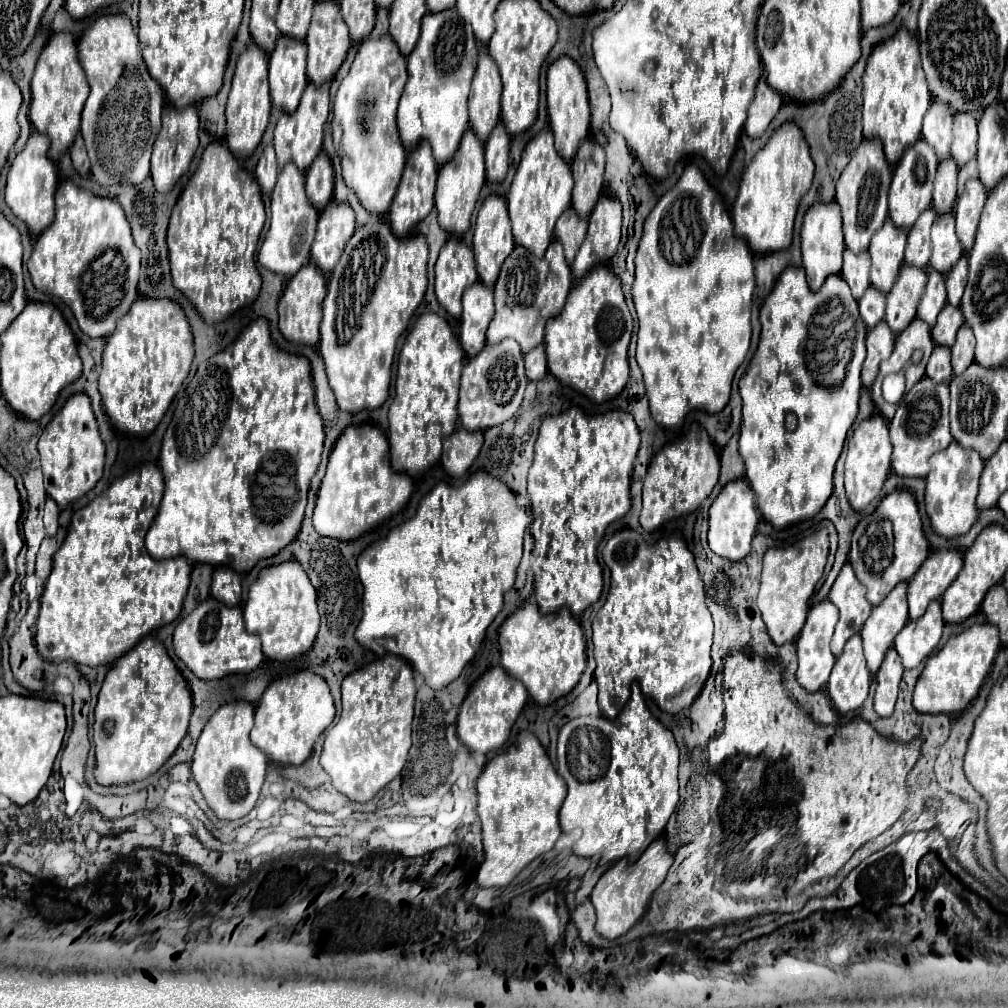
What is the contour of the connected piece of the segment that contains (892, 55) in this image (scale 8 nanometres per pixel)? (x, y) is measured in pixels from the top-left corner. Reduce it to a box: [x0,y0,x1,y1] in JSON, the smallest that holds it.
[864,30,932,166]

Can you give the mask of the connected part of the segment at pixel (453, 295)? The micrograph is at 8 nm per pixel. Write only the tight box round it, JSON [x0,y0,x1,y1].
[434,238,478,318]

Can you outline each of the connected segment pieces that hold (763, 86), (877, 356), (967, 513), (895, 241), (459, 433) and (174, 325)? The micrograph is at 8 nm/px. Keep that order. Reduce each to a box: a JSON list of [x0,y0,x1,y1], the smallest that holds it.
[[744,78,782,138],[862,322,896,388],[926,442,984,538],[870,218,906,294],[442,428,484,478],[98,298,194,436]]

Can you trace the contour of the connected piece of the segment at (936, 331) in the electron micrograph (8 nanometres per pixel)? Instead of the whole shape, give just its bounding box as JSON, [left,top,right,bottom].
[932,304,964,348]

